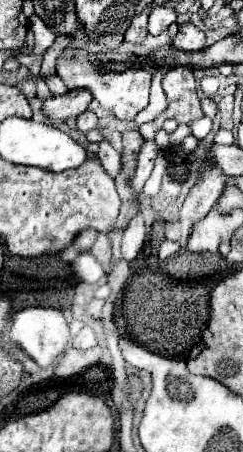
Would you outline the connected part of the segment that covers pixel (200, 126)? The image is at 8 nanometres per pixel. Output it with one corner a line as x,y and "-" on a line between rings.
203,117
203,119
197,119
195,123
189,123
191,135
195,135
197,139
205,139
207,133
211,131
211,123
213,123
213,119
209,119
209,117

